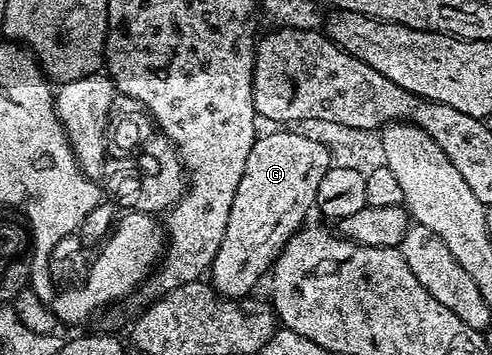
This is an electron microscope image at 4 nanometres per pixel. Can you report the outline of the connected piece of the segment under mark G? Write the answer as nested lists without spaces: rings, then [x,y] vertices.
[[[279,128],[276,134],[263,134],[260,133],[256,137],[253,148],[249,148],[249,160],[245,160],[245,172],[241,172],[241,181],[237,184],[237,193],[233,196],[233,208],[229,208],[229,224],[225,224],[225,236],[221,240],[221,248],[217,248],[215,259],[211,262],[211,269],[209,271],[209,285],[221,298],[234,298],[236,300],[243,300],[248,297],[247,293],[258,284],[259,281],[264,281],[265,275],[270,271],[271,263],[275,261],[279,251],[282,249],[287,239],[300,229],[304,223],[303,217],[307,212],[311,212],[315,204],[315,197],[317,196],[317,184],[321,184],[321,176],[332,165],[333,158],[330,153],[322,154],[309,139],[303,134],[290,134],[290,129]]]

